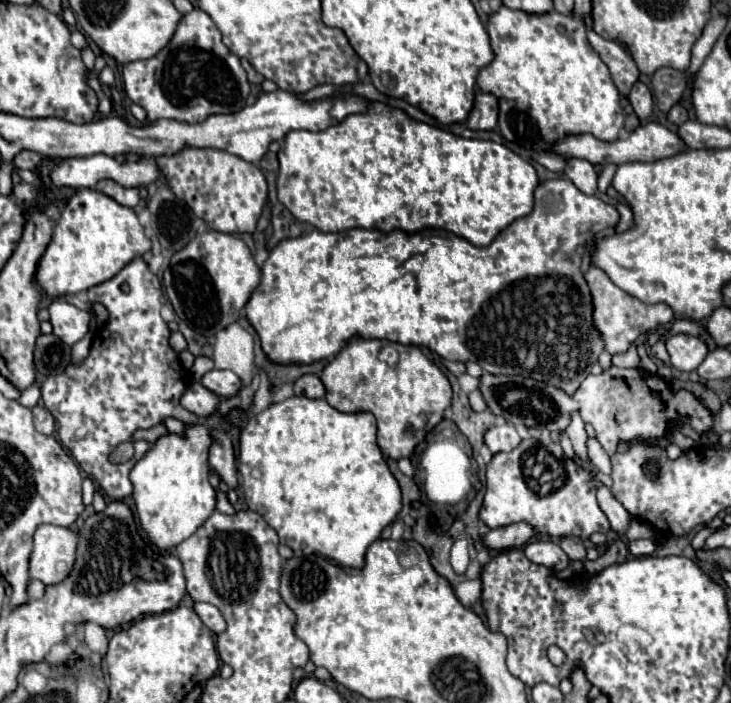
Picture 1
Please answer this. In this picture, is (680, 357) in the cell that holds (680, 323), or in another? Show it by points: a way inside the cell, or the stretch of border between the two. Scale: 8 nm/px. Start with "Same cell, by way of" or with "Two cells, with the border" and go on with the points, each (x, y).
Two cells, with the border (665, 342), (673, 334), (690, 334), (703, 340), (710, 351)

